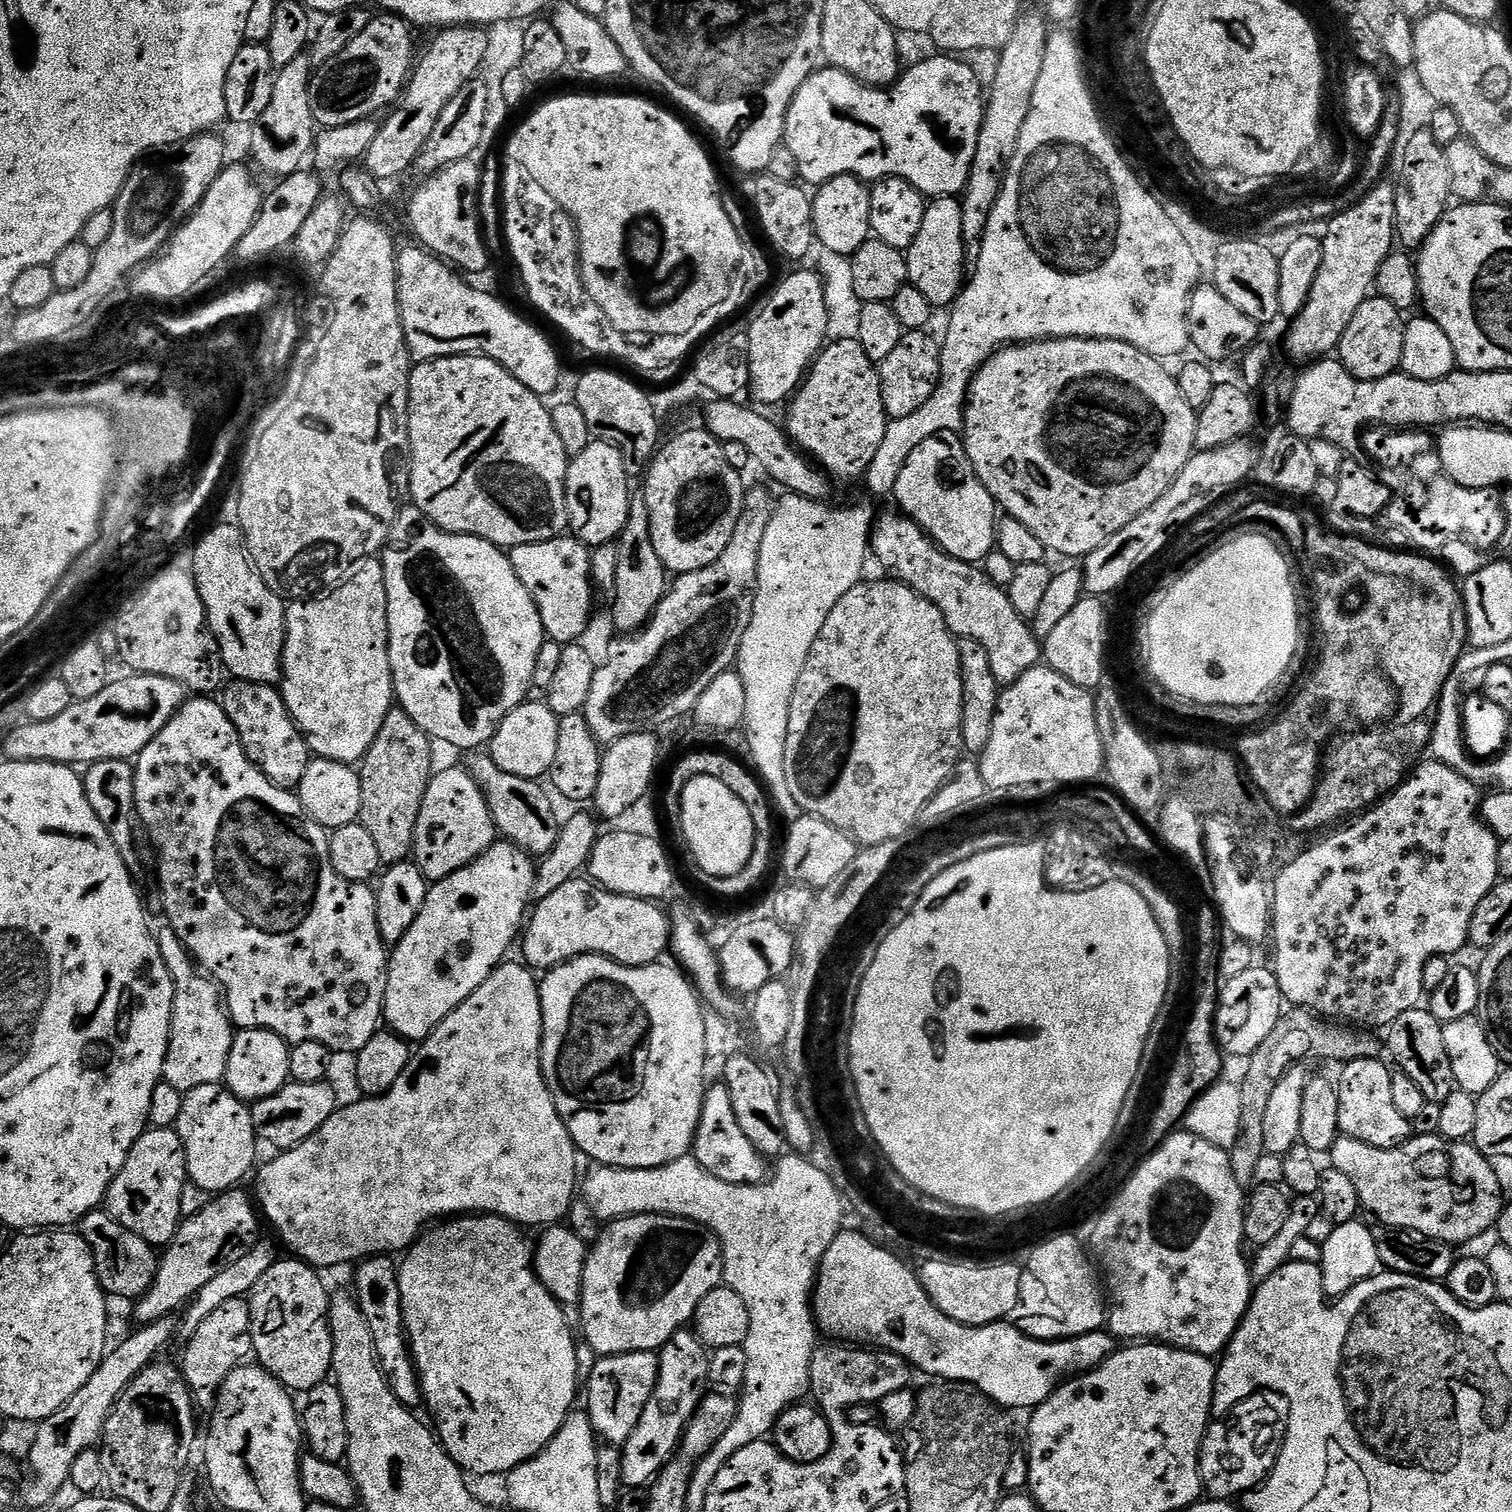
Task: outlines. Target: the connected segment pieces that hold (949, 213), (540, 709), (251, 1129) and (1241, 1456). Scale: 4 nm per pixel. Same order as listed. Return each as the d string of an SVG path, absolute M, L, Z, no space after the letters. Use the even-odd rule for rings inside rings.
M937 196L927 201L918 238L906 249L908 283L913 284L932 304L933 309L947 309L955 304L966 283L964 264L964 235L962 234L962 206L954 196Z
M525 702L517 706L501 722L490 745L490 754L506 774L518 774L518 778L539 781L551 773L554 758L558 755L558 730L560 717L548 709L547 703Z
M223 1083L207 1084L198 1086L194 1090L184 1093L182 1102L182 1114L178 1114L178 1122L175 1129L180 1135L180 1141L186 1154L186 1166L188 1167L188 1179L191 1183L198 1185L202 1190L211 1194L221 1192L231 1192L257 1167L256 1147L256 1127L252 1117L251 1107L228 1091Z
M1253 1394L1241 1399L1236 1410L1225 1420L1209 1423L1208 1430L1204 1434L1204 1444L1200 1448L1200 1483L1203 1491L1213 1500L1231 1501L1233 1498L1243 1497L1251 1488L1263 1484L1269 1473L1276 1466L1283 1451L1285 1421L1282 1422L1276 1409L1268 1404L1264 1394Z

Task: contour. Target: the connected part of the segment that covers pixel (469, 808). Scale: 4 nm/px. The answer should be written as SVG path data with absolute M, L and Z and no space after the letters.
M467 767L437 771L422 798L422 810L418 810L412 843L411 859L424 879L435 882L462 870L462 866L473 864L497 840L496 823L490 814L490 806L486 806L486 798Z

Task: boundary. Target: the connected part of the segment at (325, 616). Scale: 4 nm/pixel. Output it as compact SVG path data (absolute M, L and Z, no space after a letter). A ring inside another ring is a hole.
M369 558L343 582L319 598L292 602L284 614L284 671L278 685L292 720L304 733L309 748L321 760L355 765L363 761L386 714L394 706L392 671L388 657L388 615L384 565Z

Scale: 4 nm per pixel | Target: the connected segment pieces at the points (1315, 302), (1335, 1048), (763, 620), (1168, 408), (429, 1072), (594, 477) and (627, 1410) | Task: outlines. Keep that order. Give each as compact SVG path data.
M1381 182L1370 190L1352 209L1327 221L1328 233L1322 236L1322 266L1306 306L1291 321L1288 328L1288 352L1296 360L1315 362L1335 353L1340 336L1346 334L1350 318L1358 306L1373 295L1376 275L1394 250L1395 187Z
M1289 1009L1283 1013L1277 1026L1274 1026L1273 1033L1267 1038L1267 1043L1262 1045L1250 1056L1250 1067L1246 1076L1240 1079L1239 1089L1242 1098L1241 1121L1238 1124L1238 1139L1235 1146L1228 1150L1231 1158L1231 1169L1234 1173L1234 1180L1240 1188L1245 1190L1251 1189L1255 1185L1256 1167L1260 1158L1267 1153L1265 1146L1265 1120L1266 1120L1266 1104L1270 1102L1270 1095L1274 1092L1274 1086L1284 1076L1286 1068L1295 1065L1297 1062L1304 1062L1304 1059L1310 1060L1328 1060L1330 1062L1338 1062L1337 1064L1345 1064L1358 1059L1379 1059L1384 1052L1383 1039L1375 1031L1371 1029L1363 1029L1353 1025L1346 1025L1342 1022L1329 1021L1323 1017L1317 1016L1315 1013L1309 1012L1307 1009Z
M789 492L781 497L781 500L779 497L775 501L770 526L766 526L766 534L762 538L762 550L758 554L758 582L754 598L754 614L746 634L742 634L742 646L736 655L734 668L742 678L742 686L746 686L746 714L742 728L743 731L748 731L748 752L752 755L753 762L756 763L755 771L758 773L759 779L766 785L778 812L778 807L780 807L781 814L786 818L785 821L791 822L801 815L802 809L800 803L794 798L794 794L790 794L790 782L786 782L786 734L790 726L790 698L794 698L794 686L798 686L798 678L802 678L802 670L806 666L806 658L810 658L814 638L818 638L822 626L826 626L826 618L830 618L830 610L834 610L834 606L838 606L839 600L846 594L850 594L853 586L865 579L864 563L870 560L870 537L874 527L874 512L873 516L868 508L848 508L845 512L820 512L821 505L805 496Z
M1071 336L1061 340L1029 340L1023 344L1009 344L997 350L991 358L976 372L972 385L968 388L968 403L964 405L964 426L962 439L968 455L970 467L976 471L982 486L990 490L997 505L1007 515L1012 516L1026 530L1034 530L1038 542L1042 542L1049 553L1057 552L1060 556L1089 556L1106 538L1118 534L1122 526L1130 526L1142 510L1150 510L1166 490L1182 474L1186 462L1197 451L1196 418L1197 409L1186 402L1182 390L1178 390L1175 375L1163 368L1157 357L1146 354L1126 342L1117 340L1091 340L1081 336Z
M523 963L501 964L494 970L494 974L490 974L490 978L486 978L486 982L482 982L482 986L478 986L478 990L474 990L474 994L470 994L470 998L466 998L466 1002L462 1002L462 1006L453 1010L413 1051L412 1061L408 1063L406 1070L402 1070L398 1082L394 1082L389 1092L383 1092L380 1096L360 1098L357 1104L348 1104L345 1108L344 1105L337 1107L335 1114L326 1118L324 1125L314 1134L310 1134L310 1138L306 1138L298 1146L273 1155L276 1157L269 1164L259 1165L255 1173L255 1176L257 1175L255 1203L263 1219L265 1216L276 1227L281 1242L292 1251L289 1253L295 1259L302 1260L317 1270L325 1270L324 1268L336 1268L339 1264L352 1266L368 1259L369 1256L400 1254L416 1242L425 1226L443 1221L445 1218L469 1214L500 1216L503 1220L511 1220L517 1226L525 1226L524 1224L556 1226L569 1215L578 1192L578 1176L576 1180L578 1149L570 1138L554 1106L554 1098L544 1081L544 1071L540 1061L544 1033L540 986L537 977L532 976L535 976L533 969Z
M593 440L582 454L571 457L566 478L566 502L570 532L589 546L615 541L626 526L630 491L630 477L626 474L624 455L614 446Z
M627 1352L613 1356L601 1356L595 1361L592 1373L587 1373L588 1405L586 1411L597 1437L605 1444L622 1446L634 1434L634 1426L646 1410L646 1402L654 1394L658 1382L660 1357L656 1352Z

